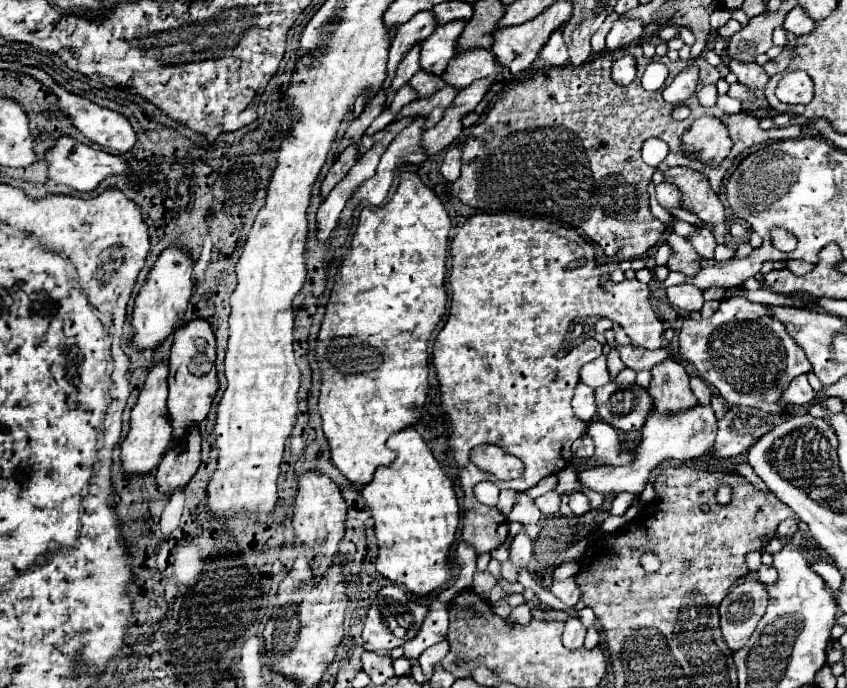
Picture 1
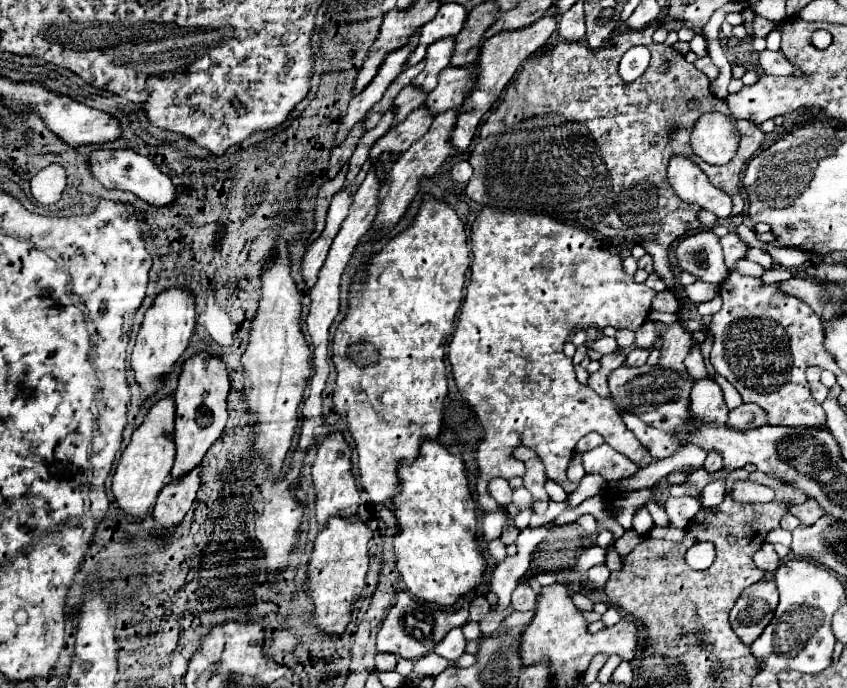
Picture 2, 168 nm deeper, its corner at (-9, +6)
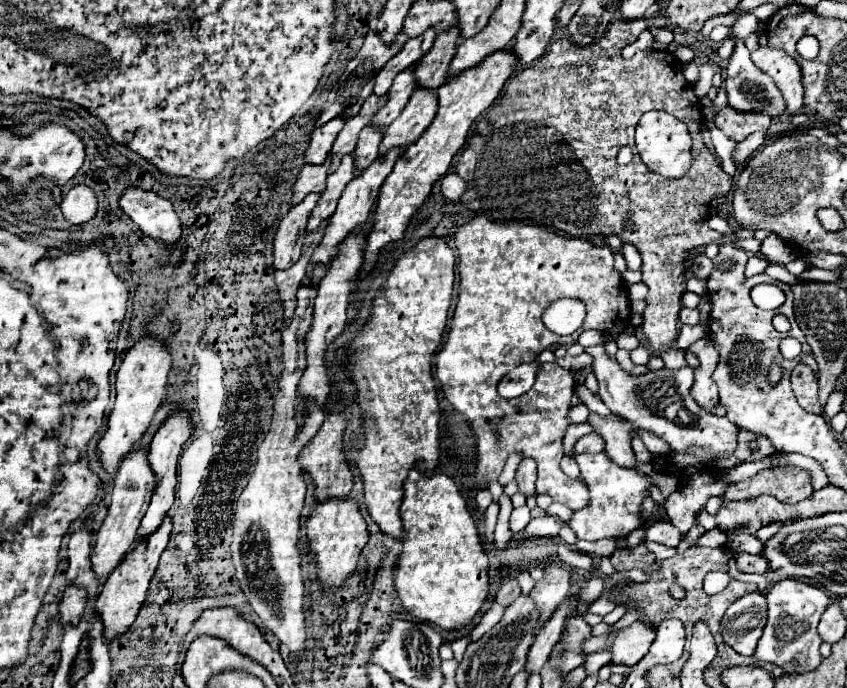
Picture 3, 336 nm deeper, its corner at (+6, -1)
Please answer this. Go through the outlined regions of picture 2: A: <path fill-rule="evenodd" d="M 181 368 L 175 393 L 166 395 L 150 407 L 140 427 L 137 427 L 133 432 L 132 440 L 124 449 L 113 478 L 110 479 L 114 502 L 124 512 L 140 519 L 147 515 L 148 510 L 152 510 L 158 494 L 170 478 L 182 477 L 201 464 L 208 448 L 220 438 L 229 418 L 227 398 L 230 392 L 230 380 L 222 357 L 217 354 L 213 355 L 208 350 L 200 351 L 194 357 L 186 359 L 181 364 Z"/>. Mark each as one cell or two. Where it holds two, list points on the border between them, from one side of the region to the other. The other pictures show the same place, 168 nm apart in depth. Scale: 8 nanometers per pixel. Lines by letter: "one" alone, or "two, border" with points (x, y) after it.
A: two, border (173, 395), (173, 440), (175, 450), (170, 469), (171, 477)

